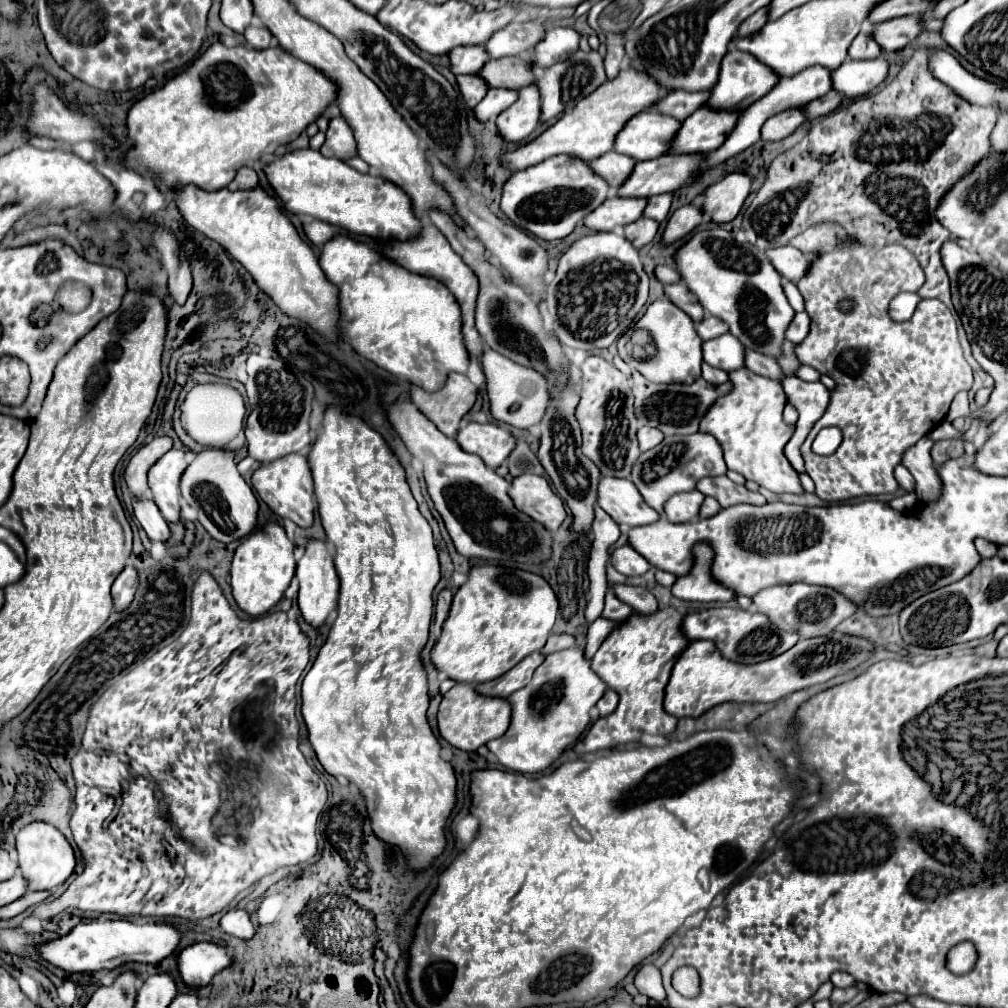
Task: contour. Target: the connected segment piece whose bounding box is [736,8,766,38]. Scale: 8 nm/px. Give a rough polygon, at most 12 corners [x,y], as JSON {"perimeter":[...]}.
{"perimeter":[[766,8],[740,24],[740,38],[752,36],[766,24]]}

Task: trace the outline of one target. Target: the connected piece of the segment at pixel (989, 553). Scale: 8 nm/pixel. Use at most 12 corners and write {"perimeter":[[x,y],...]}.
{"perimeter":[[984,538],[976,540],[982,558],[992,558],[998,548]]}

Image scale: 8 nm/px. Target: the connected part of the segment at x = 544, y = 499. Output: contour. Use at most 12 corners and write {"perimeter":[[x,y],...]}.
{"perimeter":[[544,476],[514,478],[510,496],[550,532],[566,518]]}

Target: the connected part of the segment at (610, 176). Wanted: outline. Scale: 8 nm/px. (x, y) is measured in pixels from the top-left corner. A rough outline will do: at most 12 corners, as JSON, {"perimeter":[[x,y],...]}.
{"perimeter":[[610,150],[588,166],[606,184],[618,188],[636,164]]}

